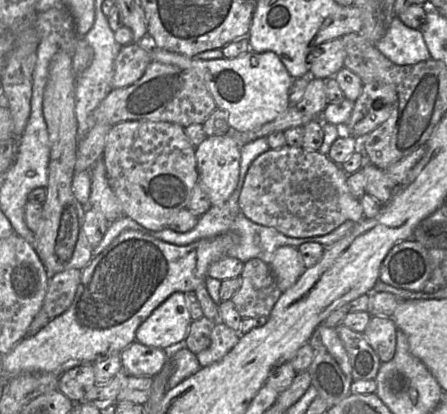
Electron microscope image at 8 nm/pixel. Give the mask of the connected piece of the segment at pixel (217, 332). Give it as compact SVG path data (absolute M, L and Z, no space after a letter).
M216 323L211 332L211 344L196 354L202 368L222 360L239 342L240 334L223 323Z

